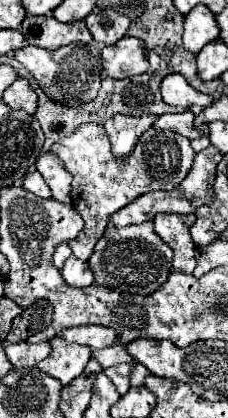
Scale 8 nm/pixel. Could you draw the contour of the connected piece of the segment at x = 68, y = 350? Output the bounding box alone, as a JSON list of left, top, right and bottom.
[38,337,92,385]

